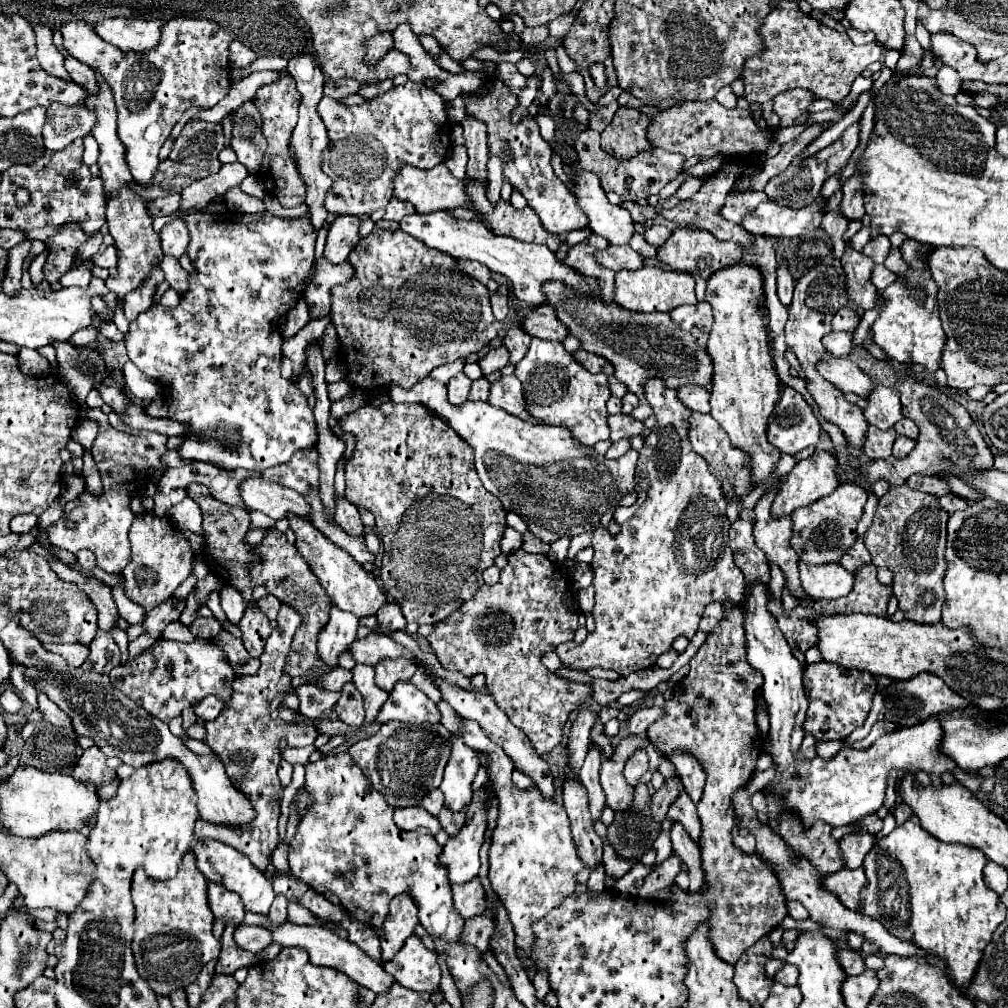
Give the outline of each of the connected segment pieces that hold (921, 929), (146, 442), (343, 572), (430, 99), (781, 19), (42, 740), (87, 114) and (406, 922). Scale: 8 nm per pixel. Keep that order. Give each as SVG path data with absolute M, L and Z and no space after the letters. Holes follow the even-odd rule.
M913 815L903 825L897 825L889 835L875 837L875 845L871 847L863 863L869 883L861 893L861 911L869 917L879 919L889 933L901 939L915 941L919 947L931 953L935 951L949 965L955 983L959 987L965 987L971 981L993 931L1005 919L1005 905L999 901L999 895L991 891L983 881L985 863L987 859L985 855L981 855L981 851L939 841L937 837L929 835L921 827L917 815Z
M91 409L89 417L99 423L99 435L93 441L91 453L95 457L95 465L99 469L103 483L101 493L83 491L79 495L77 507L71 511L69 517L59 519L49 529L49 541L61 549L77 553L81 549L89 549L97 557L97 567L105 573L121 573L129 565L129 527L135 519L131 511L131 499L135 491L141 491L147 481L153 477L153 469L165 473L167 467L163 465L161 457L169 451L167 437L157 435L151 431L139 431L137 435L119 431L111 427L107 415L101 409ZM73 521L75 527L67 527L65 523Z
M287 515L287 519L289 519L289 527L297 535L295 547L299 555L309 563L311 571L317 575L319 583L329 593L329 597L337 603L339 609L349 611L357 617L365 617L365 615L375 615L379 607L387 603L387 597L381 591L375 575L365 571L363 565L357 563L347 551L343 551L335 543L329 543L329 539L325 539L325 535L321 535L321 531L317 531L317 527L313 527L309 519L297 519L297 515Z
M413 81L355 107L323 97L317 111L331 139L323 151L323 171L333 179L325 209L335 215L371 215L393 197L393 175L403 165L431 169L443 163L451 145L443 105L445 99L441 95Z
M773 9L763 21L761 35L765 39L765 51L745 63L745 99L749 103L765 103L777 93L793 87L809 89L815 99L840 102L851 91L853 81L873 61L881 61L883 47L877 43L853 45L847 33L839 33L801 9Z
M13 713L9 717L5 717L7 721L7 727L9 727L9 737L7 737L7 743L3 747L3 751L9 755L9 757L19 757L19 763L21 765L31 765L35 769L41 769L41 771L65 771L65 773L71 773L75 763L79 761L83 749L79 747L77 743L77 735L75 733L67 733L65 729L59 729L51 723L41 723L35 733L23 741L21 737L21 727L25 725L27 717L23 713Z
M53 103L47 109L47 121L43 127L43 143L51 151L61 151L77 137L91 133L95 117L85 105L59 105Z
M397 895L389 905L389 915L383 923L383 935L381 935L381 949L383 949L383 961L393 959L393 955L403 947L405 939L413 933L417 927L417 903L413 903L411 895Z

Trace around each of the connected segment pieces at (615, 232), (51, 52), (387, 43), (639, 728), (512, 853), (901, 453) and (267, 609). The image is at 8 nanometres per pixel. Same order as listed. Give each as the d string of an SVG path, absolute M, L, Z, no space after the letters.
M577 165L571 167L577 169L577 177L573 177L579 185L577 199L579 207L589 215L589 227L593 233L605 235L613 245L627 245L633 235L633 219L629 211L609 203L599 179L593 173L583 171Z
M35 23L33 31L37 37L37 59L39 59L41 67L55 77L69 79L69 73L63 67L63 55L55 49L55 45L51 41L51 29L45 27L43 23Z
M383 33L383 35L375 35L373 39L369 39L367 43L367 61L369 63L377 63L377 59L381 59L391 47L393 47L393 37L391 33Z
M643 707L639 711L635 711L629 721L627 721L627 729L629 733L645 733L647 727L659 719L663 715L663 709L661 707Z
M441 701L437 707L441 711L443 727L455 735L461 735L465 745L489 759L489 775L499 799L497 827L493 829L489 847L489 881L509 913L515 929L517 949L529 957L535 947L531 925L557 907L563 897L575 893L577 873L585 869L585 863L577 859L577 847L573 847L569 818L564 807L551 799L545 799L535 787L513 787L509 779L509 757L505 757L501 747L493 745L485 737L477 723L461 719L445 701Z
M897 437L895 445L893 445L893 457L897 459L903 459L911 453L911 449L915 447L915 441L913 439L905 439L905 437Z
M267 595L267 597L259 599L259 601L257 601L257 605L261 607L261 611L263 611L263 613L265 613L265 615L267 615L271 621L275 621L275 619L277 619L281 601L279 601L275 595Z

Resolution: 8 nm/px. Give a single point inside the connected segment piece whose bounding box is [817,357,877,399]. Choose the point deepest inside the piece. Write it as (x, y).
(843, 373)

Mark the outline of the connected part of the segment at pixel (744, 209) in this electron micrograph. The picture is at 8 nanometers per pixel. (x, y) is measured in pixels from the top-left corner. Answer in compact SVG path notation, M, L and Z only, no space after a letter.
M753 191L753 193L743 193L743 195L727 195L725 205L721 209L721 215L727 221L733 223L741 223L741 219L745 219L745 215L749 215L749 211L753 211L753 207L765 203L765 193L763 191Z

